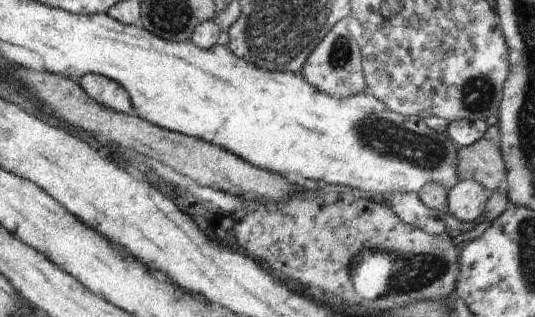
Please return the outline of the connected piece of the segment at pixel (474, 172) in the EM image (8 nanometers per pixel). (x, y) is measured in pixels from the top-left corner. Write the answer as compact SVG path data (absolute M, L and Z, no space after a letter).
M481 138L473 145L459 148L459 180L470 180L496 192L508 187L506 165L496 141Z

